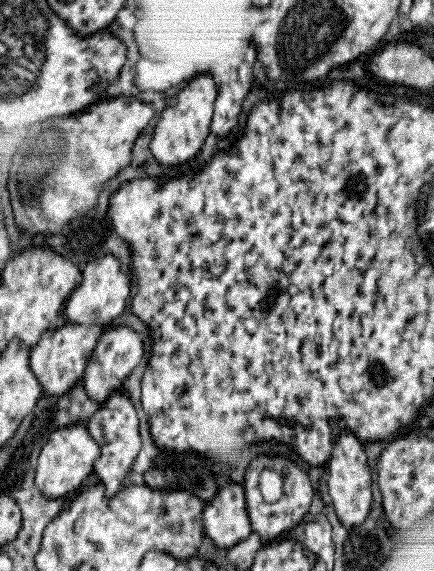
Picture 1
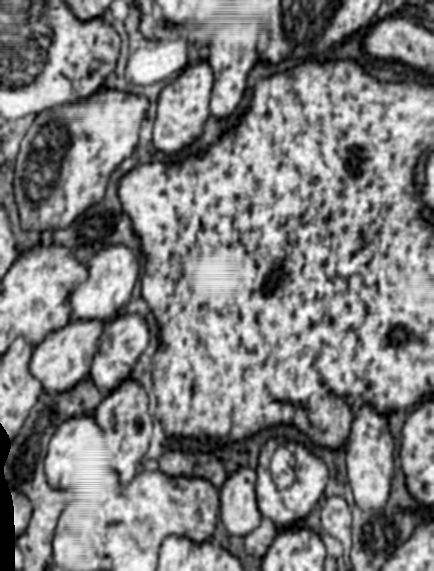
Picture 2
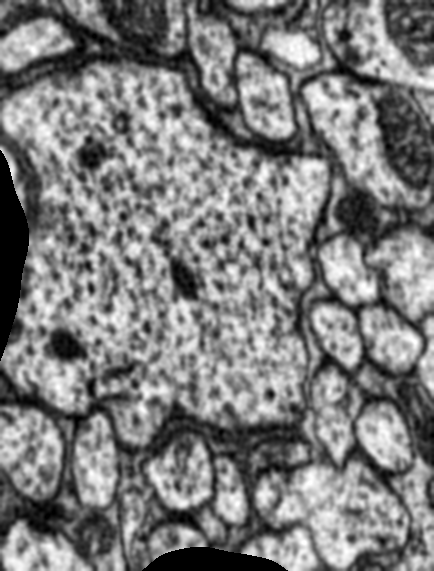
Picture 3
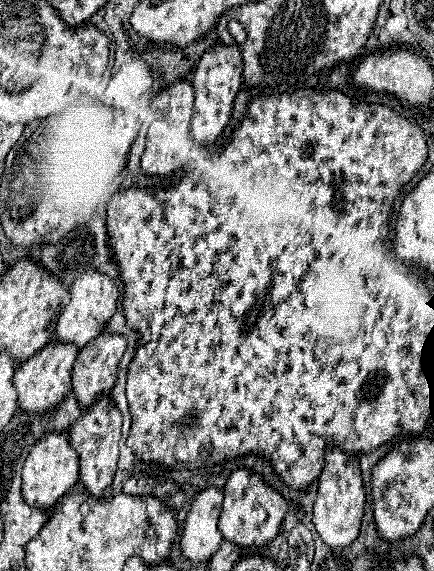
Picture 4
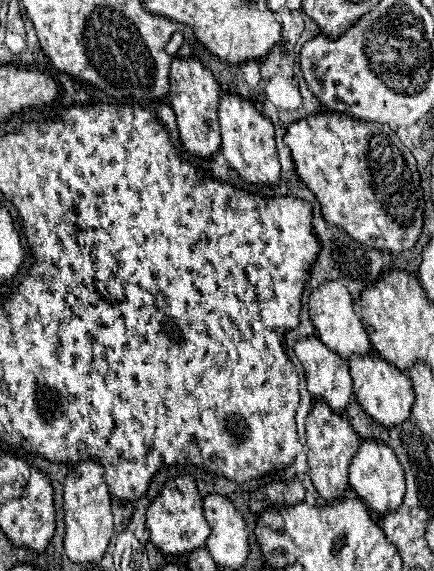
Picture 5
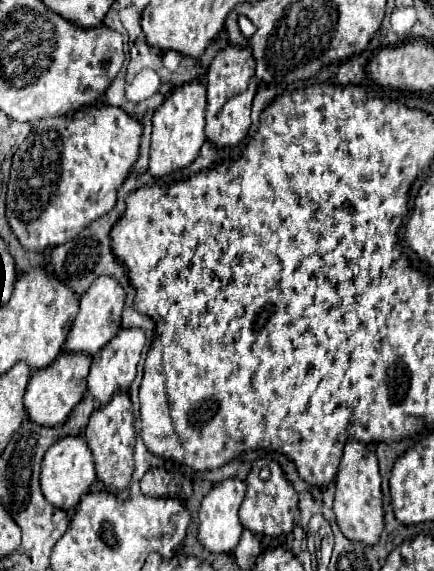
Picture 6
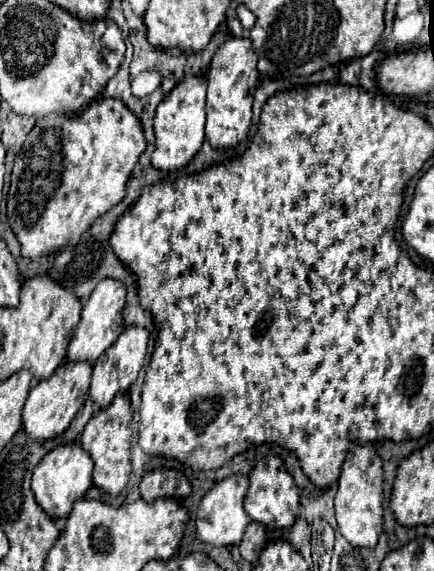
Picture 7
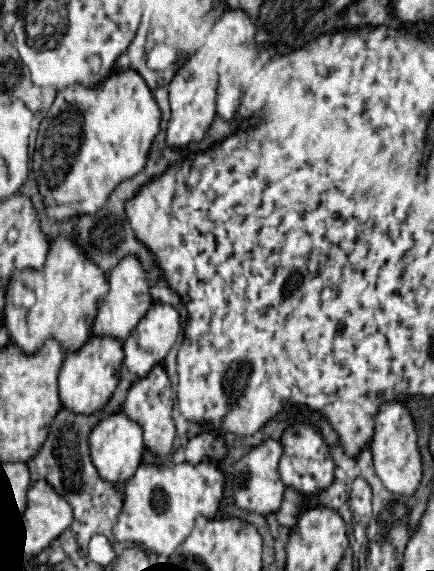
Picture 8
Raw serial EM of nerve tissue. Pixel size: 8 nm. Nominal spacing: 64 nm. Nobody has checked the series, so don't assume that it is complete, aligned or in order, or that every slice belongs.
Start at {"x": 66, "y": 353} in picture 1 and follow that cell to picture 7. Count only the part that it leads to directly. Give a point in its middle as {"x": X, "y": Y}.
{"x": 52, "y": 405}

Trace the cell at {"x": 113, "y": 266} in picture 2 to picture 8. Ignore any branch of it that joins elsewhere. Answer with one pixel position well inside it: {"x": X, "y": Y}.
{"x": 129, "y": 296}

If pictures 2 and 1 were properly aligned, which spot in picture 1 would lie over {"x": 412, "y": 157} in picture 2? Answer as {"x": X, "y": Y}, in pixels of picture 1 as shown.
{"x": 415, "y": 183}

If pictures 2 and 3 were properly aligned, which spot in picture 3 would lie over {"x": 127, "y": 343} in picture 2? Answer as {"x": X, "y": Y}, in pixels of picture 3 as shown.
{"x": 328, "y": 326}

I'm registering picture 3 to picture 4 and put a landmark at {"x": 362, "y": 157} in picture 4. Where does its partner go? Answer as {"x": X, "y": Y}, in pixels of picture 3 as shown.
{"x": 66, "y": 125}

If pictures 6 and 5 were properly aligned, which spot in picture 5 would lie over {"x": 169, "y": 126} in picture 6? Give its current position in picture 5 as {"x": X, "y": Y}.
{"x": 258, "y": 138}

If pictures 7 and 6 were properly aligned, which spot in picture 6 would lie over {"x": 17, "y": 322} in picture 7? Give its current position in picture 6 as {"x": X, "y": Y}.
{"x": 11, "y": 318}

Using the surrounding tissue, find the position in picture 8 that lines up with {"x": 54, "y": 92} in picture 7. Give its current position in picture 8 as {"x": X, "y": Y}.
{"x": 74, "y": 64}

